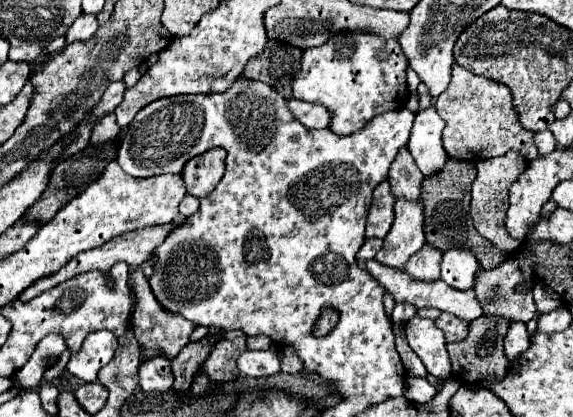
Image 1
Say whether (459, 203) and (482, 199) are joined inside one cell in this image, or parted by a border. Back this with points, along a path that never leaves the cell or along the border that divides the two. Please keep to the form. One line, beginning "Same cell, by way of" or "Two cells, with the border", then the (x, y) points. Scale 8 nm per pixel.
Two cells, with the border (476, 164), (476, 177), (472, 184), (470, 204), (470, 214), (473, 218), (475, 229), (493, 245), (505, 249), (505, 251), (512, 254)

